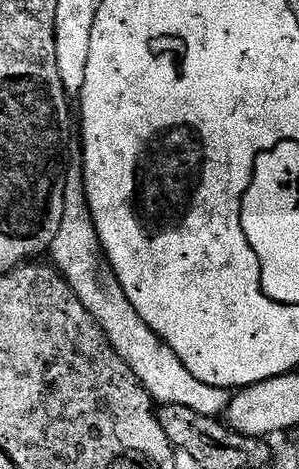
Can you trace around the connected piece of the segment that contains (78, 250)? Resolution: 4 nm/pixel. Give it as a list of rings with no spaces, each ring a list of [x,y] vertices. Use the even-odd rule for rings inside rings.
[[[78,162],[67,163],[64,219],[60,222],[60,231],[56,233],[48,253],[53,267],[66,279],[68,286],[72,286],[84,310],[88,310],[88,314],[106,336],[106,341],[130,367],[132,374],[140,378],[155,402],[159,405],[188,406],[188,410],[196,410],[196,414],[221,417],[230,404],[231,393],[224,388],[208,386],[208,382],[200,382],[200,378],[195,378],[188,371],[188,366],[184,366],[184,362],[176,358],[172,346],[165,344],[136,314],[118,283],[111,283],[111,288],[102,285],[102,276],[98,273],[99,252],[98,235],[90,220],[90,210],[86,206],[86,183],[82,181],[82,165]]]

